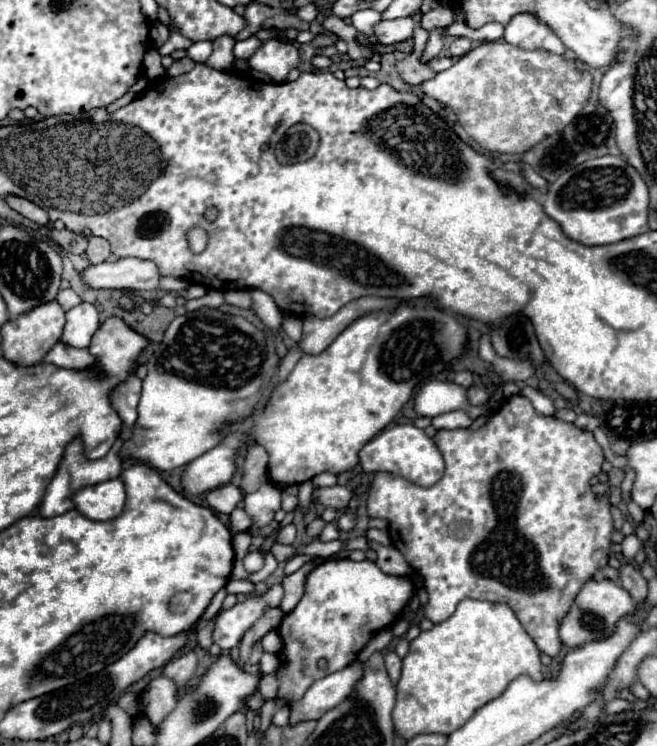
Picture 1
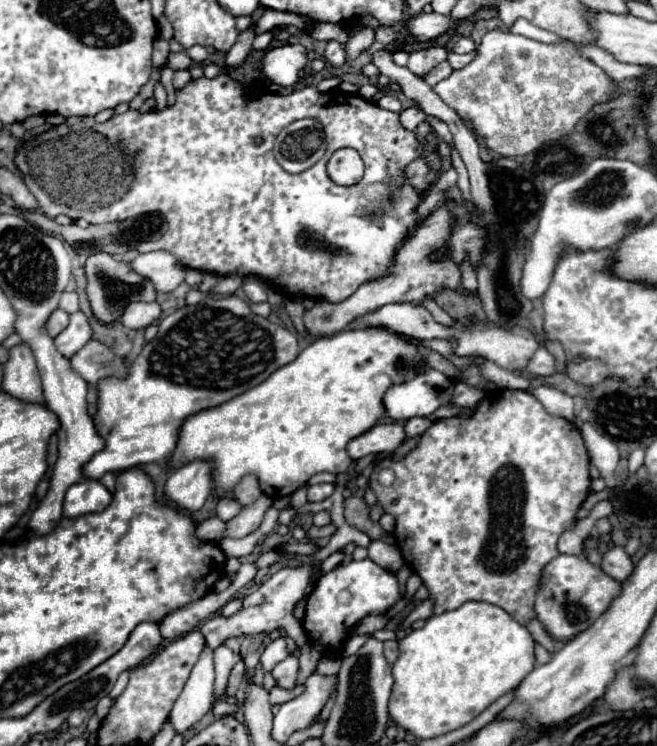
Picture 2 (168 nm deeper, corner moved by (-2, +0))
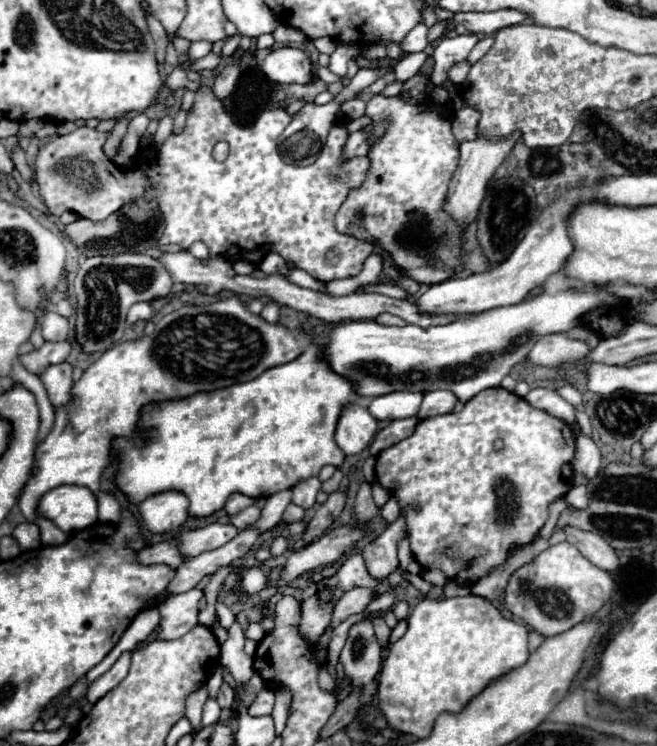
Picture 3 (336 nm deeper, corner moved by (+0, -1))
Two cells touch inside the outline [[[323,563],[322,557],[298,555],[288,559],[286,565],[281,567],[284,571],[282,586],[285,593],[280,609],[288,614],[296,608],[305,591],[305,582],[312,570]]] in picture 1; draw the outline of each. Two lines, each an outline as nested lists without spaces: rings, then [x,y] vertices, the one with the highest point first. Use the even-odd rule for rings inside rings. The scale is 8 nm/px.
[[[298,555],[293,556],[292,559],[288,559],[286,562],[286,565],[281,567],[284,571],[285,575],[292,574],[300,568],[305,563],[308,563],[308,561],[312,561],[315,559],[315,556],[308,556],[308,555]]]
[[[315,557],[314,560],[308,561],[296,570],[296,572],[284,575],[282,580],[282,586],[284,587],[285,593],[280,604],[280,609],[288,614],[296,608],[298,602],[300,602],[305,591],[305,582],[312,570],[318,567],[320,563],[323,563],[322,557]]]

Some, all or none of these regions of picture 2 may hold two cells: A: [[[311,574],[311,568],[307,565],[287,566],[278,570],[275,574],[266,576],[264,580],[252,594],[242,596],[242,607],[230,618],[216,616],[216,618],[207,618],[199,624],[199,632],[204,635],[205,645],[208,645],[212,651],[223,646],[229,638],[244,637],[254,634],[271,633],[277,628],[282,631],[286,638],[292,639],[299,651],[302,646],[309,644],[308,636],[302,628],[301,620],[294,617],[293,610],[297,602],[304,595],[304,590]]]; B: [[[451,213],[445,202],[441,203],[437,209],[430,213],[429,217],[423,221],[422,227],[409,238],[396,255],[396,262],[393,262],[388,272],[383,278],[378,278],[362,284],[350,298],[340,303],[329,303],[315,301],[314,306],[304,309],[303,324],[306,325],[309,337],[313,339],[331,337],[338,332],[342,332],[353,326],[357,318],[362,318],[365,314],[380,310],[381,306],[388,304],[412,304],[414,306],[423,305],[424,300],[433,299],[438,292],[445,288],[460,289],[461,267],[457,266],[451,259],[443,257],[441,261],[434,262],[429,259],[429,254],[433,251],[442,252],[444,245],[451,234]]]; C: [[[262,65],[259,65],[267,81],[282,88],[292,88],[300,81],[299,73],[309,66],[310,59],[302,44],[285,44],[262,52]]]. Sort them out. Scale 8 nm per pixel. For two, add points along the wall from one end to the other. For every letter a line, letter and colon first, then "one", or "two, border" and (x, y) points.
A: one
B: one
C: one

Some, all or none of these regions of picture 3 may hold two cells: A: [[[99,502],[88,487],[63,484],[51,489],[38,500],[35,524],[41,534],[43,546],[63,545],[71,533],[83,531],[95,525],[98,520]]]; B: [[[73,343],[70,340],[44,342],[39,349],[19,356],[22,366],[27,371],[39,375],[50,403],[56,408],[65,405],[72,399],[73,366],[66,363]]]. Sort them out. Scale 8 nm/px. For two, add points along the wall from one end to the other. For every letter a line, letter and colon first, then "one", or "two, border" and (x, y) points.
A: two, border (37, 516), (47, 518), (59, 529), (69, 534)
B: two, border (65, 363), (51, 364), (39, 375)

